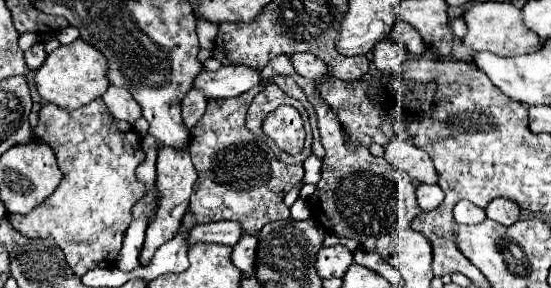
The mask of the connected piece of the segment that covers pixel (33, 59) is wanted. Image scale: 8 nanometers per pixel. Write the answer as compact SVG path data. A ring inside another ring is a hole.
M35 45L35 47L31 47L31 49L25 53L25 61L27 61L27 67L29 67L29 69L37 71L37 69L43 65L43 61L45 61L43 45Z

